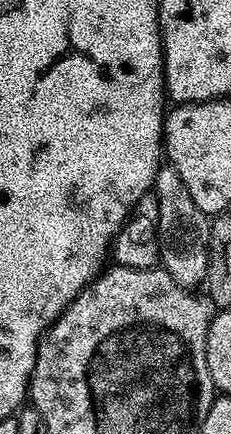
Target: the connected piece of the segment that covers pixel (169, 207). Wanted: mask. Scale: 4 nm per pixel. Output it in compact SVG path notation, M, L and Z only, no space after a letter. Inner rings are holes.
M163 165L157 171L154 190L157 196L157 245L160 266L169 272L172 279L181 287L198 288L196 286L208 278L210 229L212 227L210 216L203 213L199 205L192 200L187 185L184 185L183 179L179 177L178 171L172 165Z

